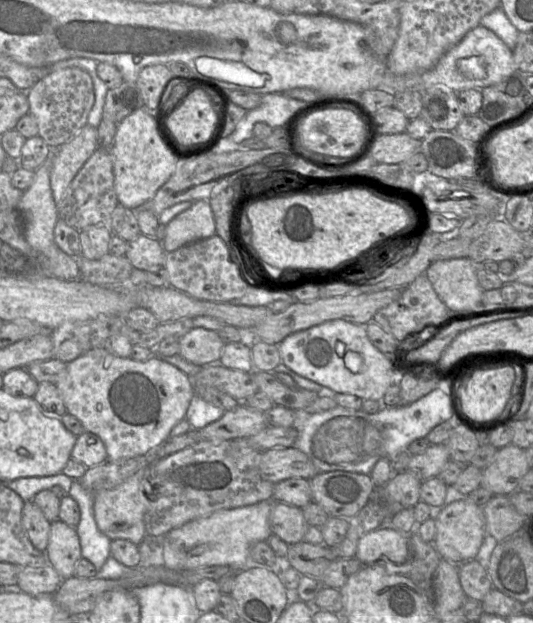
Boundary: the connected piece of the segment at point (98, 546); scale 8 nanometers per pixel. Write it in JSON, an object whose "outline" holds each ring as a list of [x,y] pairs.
{"outline":[[[74,480],[69,495],[78,503],[80,521],[76,531],[80,540],[82,558],[91,562],[99,571],[106,560],[111,556],[111,539],[97,527],[94,519],[94,494],[88,492]]]}

